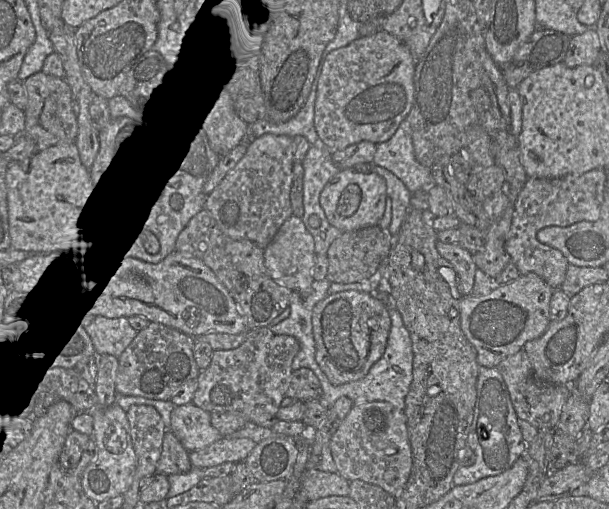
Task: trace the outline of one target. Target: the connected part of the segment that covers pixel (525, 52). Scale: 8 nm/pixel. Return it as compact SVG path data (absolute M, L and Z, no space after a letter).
M536 28L512 60L499 66L509 89L516 90L535 71L564 62L570 41L567 34Z

